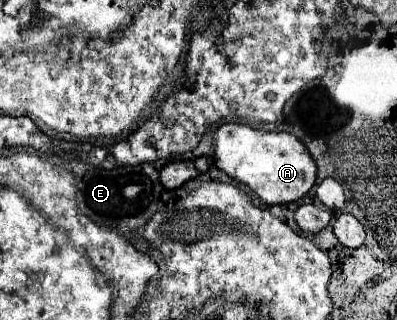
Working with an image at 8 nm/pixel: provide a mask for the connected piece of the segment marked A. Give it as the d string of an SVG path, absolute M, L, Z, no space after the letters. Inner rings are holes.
M227 123L213 133L213 143L213 167L247 185L267 205L299 201L315 185L317 167L305 145L291 133L267 133L249 125Z

